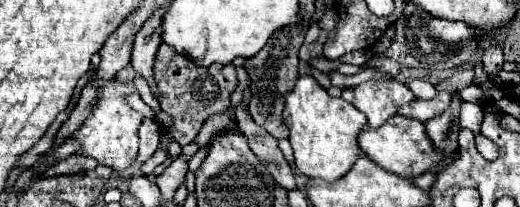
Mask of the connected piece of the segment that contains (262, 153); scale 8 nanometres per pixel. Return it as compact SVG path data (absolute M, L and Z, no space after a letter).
M239 104L237 112L237 126L239 130L247 136L249 140L249 146L251 150L255 152L255 156L267 166L267 170L271 172L271 176L287 190L297 190L297 184L295 184L295 176L291 172L291 166L287 164L287 160L283 158L279 146L277 146L277 140L267 132L263 130L261 126L257 126L253 122L253 118L249 116L249 112Z

